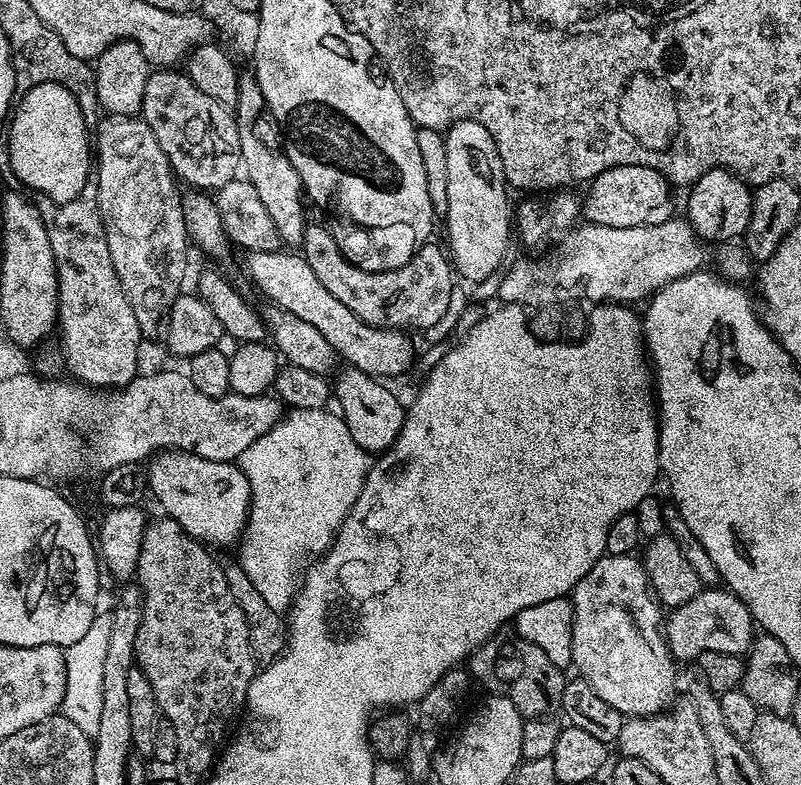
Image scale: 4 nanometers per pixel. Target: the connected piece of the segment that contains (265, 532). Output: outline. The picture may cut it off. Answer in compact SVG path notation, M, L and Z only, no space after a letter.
M298 408L289 411L276 425L274 434L258 438L238 463L250 482L252 506L248 523L238 541L238 563L271 609L284 614L292 607L298 581L305 571L307 556L319 558L331 547L341 521L352 508L368 476L370 456L350 438L344 417L324 408Z

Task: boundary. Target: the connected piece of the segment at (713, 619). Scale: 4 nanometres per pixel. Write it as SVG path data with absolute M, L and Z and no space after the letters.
M708 586L666 616L666 639L673 660L695 661L704 652L721 652L743 657L758 635L750 610L732 592L720 586Z

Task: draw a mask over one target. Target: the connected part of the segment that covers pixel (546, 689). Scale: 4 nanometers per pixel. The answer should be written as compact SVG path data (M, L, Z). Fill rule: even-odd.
M501 630L480 645L470 657L470 676L489 693L510 698L521 716L551 717L562 702L562 690L566 683L565 669L554 666L546 653L538 650L534 642L526 642L515 630Z

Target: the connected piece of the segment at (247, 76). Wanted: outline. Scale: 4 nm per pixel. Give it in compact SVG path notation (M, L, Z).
M241 71L239 75L238 98L234 105L234 115L238 130L238 142L240 143L240 164L242 169L244 168L243 175L252 183L254 190L258 190L258 198L262 198L262 203L265 204L271 220L274 221L281 241L288 246L303 245L306 193L298 178L298 170L294 170L294 166L288 161L287 156L279 151L271 152L260 141L260 136L256 133L256 123L260 120L260 111L263 113L266 108L262 90L251 71Z

